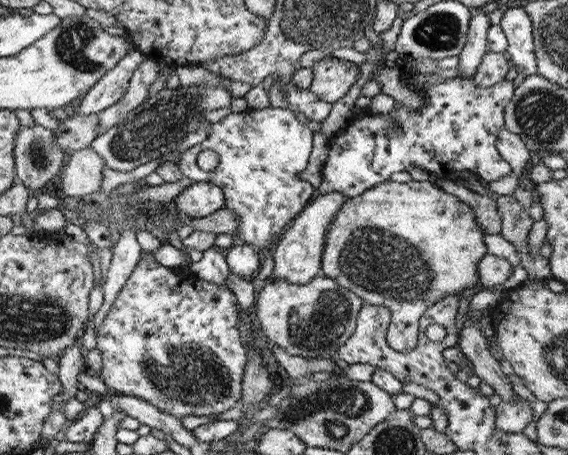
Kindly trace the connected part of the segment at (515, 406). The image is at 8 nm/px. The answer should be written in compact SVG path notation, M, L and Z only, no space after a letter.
M520 399L518 403L500 402L496 407L495 427L504 433L529 432L532 428L532 403Z

